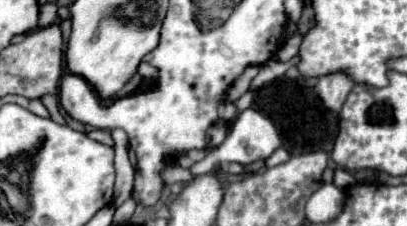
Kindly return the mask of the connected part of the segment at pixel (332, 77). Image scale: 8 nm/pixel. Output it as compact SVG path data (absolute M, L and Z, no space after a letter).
M337 71L337 73L321 75L319 81L317 81L315 91L321 95L321 99L325 99L325 107L339 113L339 109L345 103L345 99L347 99L349 91L353 89L353 85L355 83L347 73Z

